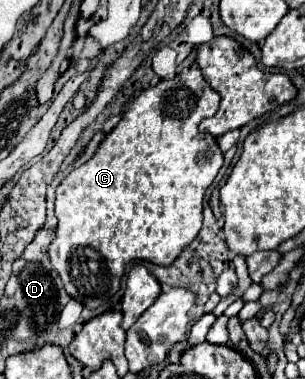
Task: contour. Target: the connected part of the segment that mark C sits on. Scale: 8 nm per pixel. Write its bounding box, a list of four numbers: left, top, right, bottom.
[49,67,223,309]

